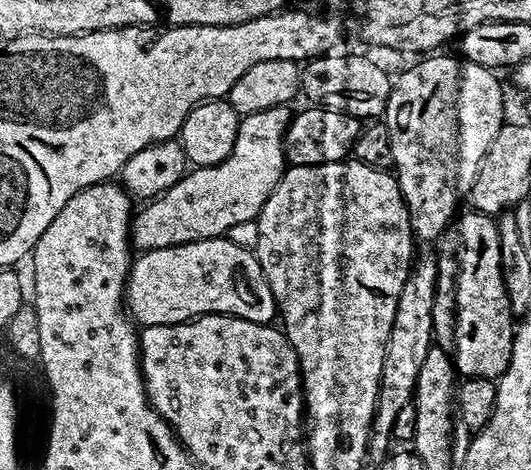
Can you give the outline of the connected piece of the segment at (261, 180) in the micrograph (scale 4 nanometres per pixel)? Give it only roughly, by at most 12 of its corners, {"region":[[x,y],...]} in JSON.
{"region":[[287,106],[243,116],[226,161],[135,212],[131,246],[227,236],[286,170]]}

